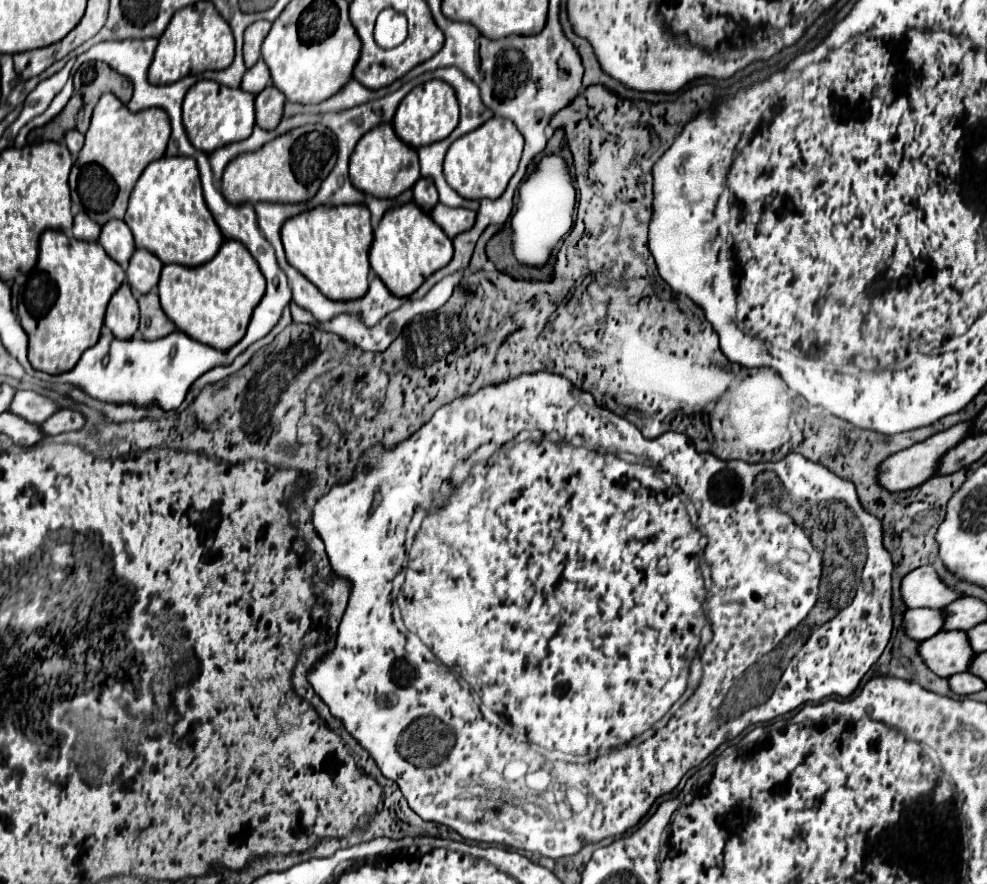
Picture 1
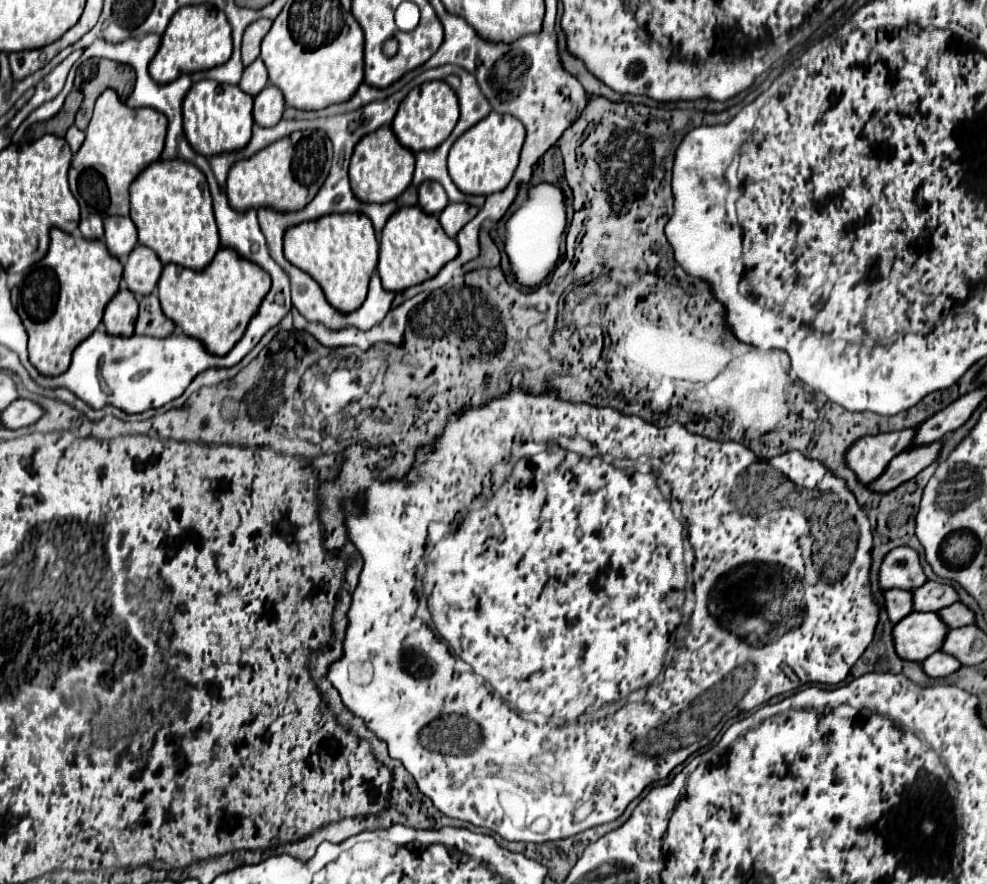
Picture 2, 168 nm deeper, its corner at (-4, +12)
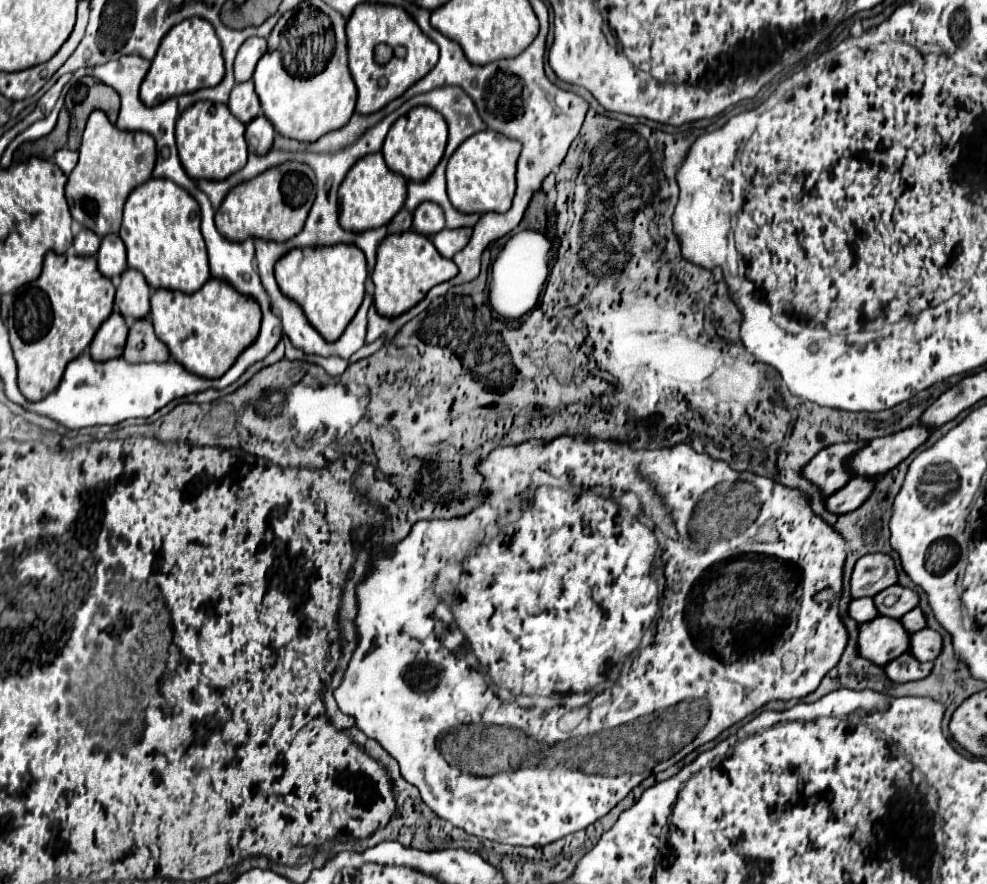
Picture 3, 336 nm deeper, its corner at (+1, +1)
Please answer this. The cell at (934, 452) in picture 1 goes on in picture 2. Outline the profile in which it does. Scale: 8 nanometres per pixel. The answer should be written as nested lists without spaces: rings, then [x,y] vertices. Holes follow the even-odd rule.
[[[912,428],[862,436],[848,448],[844,460],[846,466],[856,474],[856,478],[862,484],[868,484],[868,480],[884,472],[884,464],[888,464],[892,456],[898,456],[902,450],[908,450],[910,442],[912,442]]]

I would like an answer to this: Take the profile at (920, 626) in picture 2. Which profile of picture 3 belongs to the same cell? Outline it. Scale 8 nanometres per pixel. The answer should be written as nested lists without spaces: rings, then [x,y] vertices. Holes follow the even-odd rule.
[[[881,615],[879,619],[861,625],[859,653],[883,667],[883,663],[891,663],[891,659],[909,653],[909,635],[911,633],[903,631],[903,625],[897,619],[887,619]]]

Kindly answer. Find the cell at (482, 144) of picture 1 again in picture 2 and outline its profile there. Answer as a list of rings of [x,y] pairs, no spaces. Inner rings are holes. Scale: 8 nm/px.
[[[490,112],[490,116],[484,118],[480,124],[468,128],[468,132],[464,132],[452,144],[448,156],[448,172],[458,190],[464,194],[480,194],[480,196],[504,190],[516,172],[518,156],[524,144],[524,134],[526,130],[520,124],[520,120],[496,112]]]

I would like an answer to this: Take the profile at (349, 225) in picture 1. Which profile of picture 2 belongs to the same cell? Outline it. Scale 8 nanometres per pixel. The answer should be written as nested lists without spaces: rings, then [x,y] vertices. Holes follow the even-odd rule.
[[[334,214],[334,216],[322,216],[322,218],[316,220],[316,222],[312,220],[312,222],[308,222],[308,224],[298,224],[298,226],[288,228],[288,232],[284,234],[284,258],[286,258],[290,264],[294,264],[296,268],[300,268],[302,272],[306,272],[308,276],[312,276],[312,278],[320,284],[320,288],[322,288],[322,292],[324,292],[324,296],[326,296],[326,300],[328,300],[328,304],[330,304],[332,308],[336,308],[336,310],[348,314],[348,312],[352,312],[352,310],[358,310],[358,308],[362,306],[362,302],[366,300],[368,282],[370,282],[370,276],[372,276],[372,272],[376,270],[376,262],[378,262],[378,238],[376,238],[376,232],[374,232],[374,228],[372,228],[372,222],[370,222],[366,216],[360,216],[360,214]]]

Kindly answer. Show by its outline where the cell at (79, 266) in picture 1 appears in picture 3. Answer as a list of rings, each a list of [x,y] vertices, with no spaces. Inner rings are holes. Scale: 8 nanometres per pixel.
[[[53,251],[45,255],[43,273],[39,275],[39,279],[15,291],[13,323],[9,325],[9,333],[11,333],[11,345],[17,359],[17,369],[19,369],[17,383],[29,401],[45,399],[59,385],[67,363],[83,353],[83,349],[91,343],[99,325],[111,315],[113,299],[115,299],[115,287],[111,279],[99,273],[95,257],[79,257],[73,253],[57,255]]]

